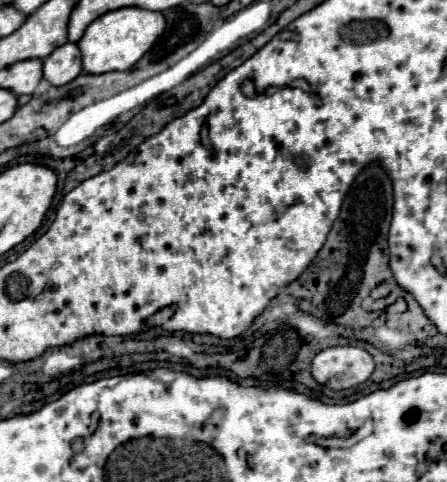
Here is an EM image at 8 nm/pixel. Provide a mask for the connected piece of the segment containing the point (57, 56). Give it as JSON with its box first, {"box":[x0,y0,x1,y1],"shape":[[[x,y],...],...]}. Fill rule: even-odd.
{"box":[44,42,82,86],"shape":[[[66,42],[44,60],[44,78],[52,86],[64,86],[80,74],[82,74],[82,58],[80,48],[74,42]]]}

